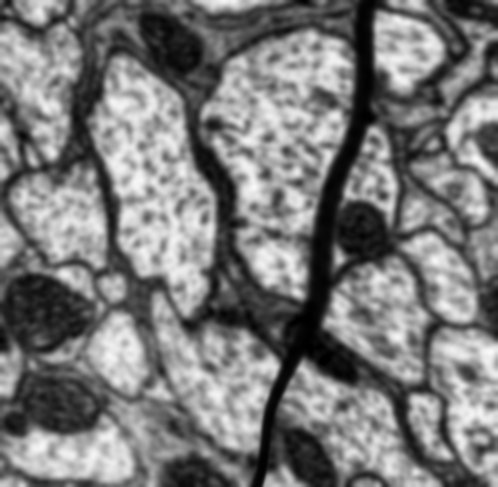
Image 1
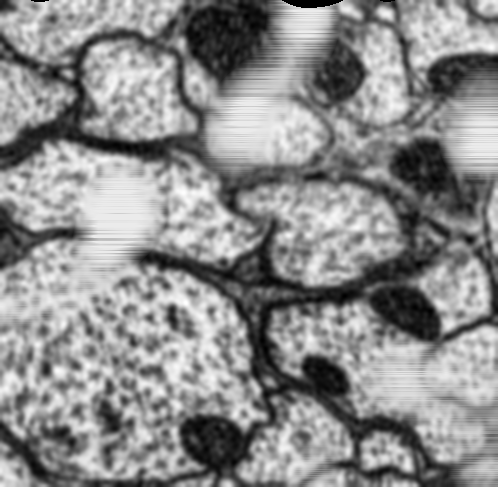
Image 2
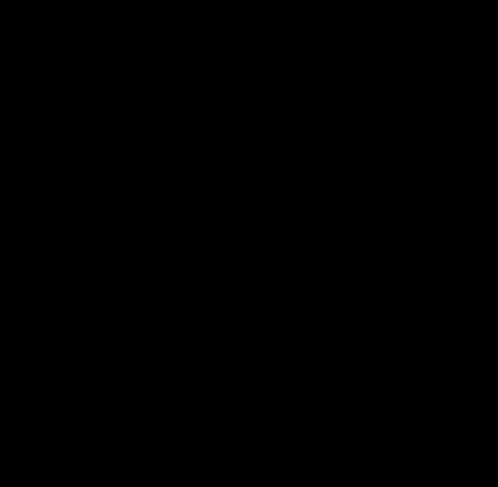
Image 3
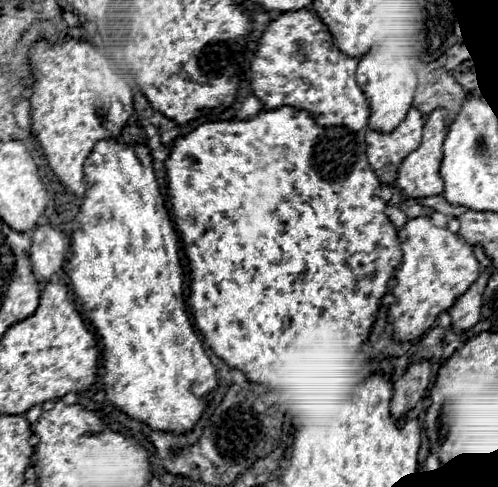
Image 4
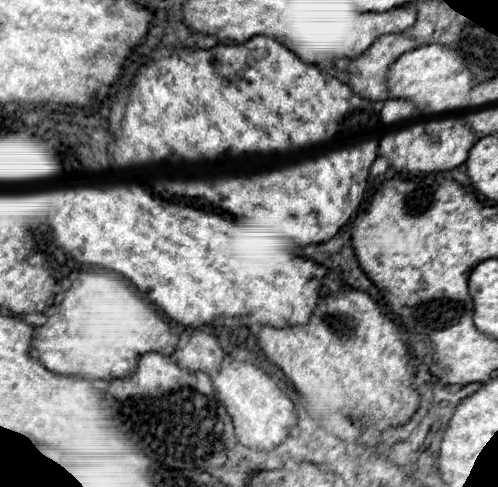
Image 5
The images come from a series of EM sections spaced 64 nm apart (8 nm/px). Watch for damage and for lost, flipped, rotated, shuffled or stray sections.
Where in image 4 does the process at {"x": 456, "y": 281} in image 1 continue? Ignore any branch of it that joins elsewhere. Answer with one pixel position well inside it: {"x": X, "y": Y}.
{"x": 388, "y": 77}

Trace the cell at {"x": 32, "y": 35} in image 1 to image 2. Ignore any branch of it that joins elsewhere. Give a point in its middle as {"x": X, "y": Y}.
{"x": 22, "y": 100}

